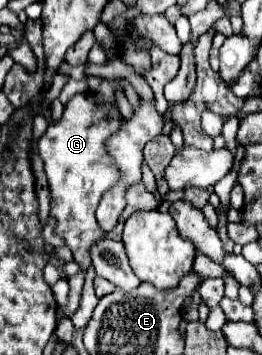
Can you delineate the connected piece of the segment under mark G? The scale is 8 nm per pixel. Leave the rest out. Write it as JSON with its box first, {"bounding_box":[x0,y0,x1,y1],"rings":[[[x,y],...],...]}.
{"bounding_box":[38,93,154,271],"rings":[[[92,93],[74,95],[60,121],[52,121],[46,133],[38,141],[38,151],[44,161],[44,169],[52,193],[52,211],[56,219],[54,233],[60,235],[74,253],[74,261],[86,271],[90,267],[90,247],[100,239],[122,239],[122,227],[132,211],[150,211],[154,209],[154,195],[144,189],[142,183],[134,185],[126,193],[126,209],[120,217],[120,223],[112,231],[102,231],[96,223],[94,211],[100,203],[100,195],[118,181],[118,169],[112,157],[106,153],[106,139],[120,127],[118,111],[112,107],[96,107]]]}

